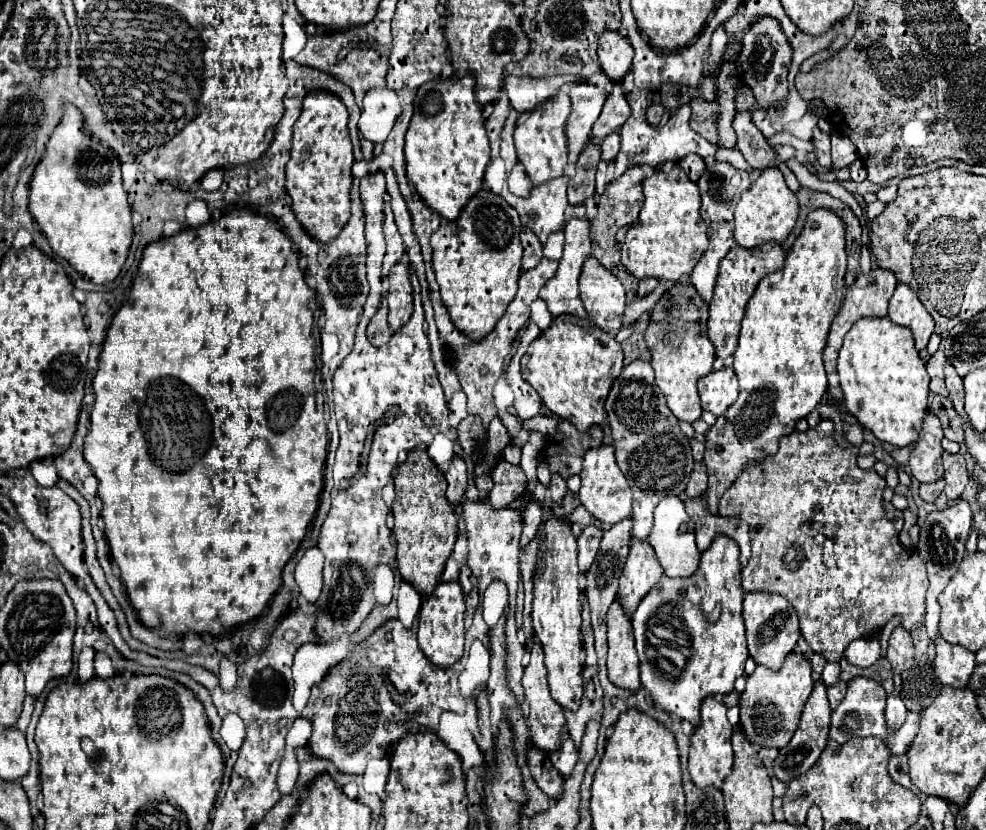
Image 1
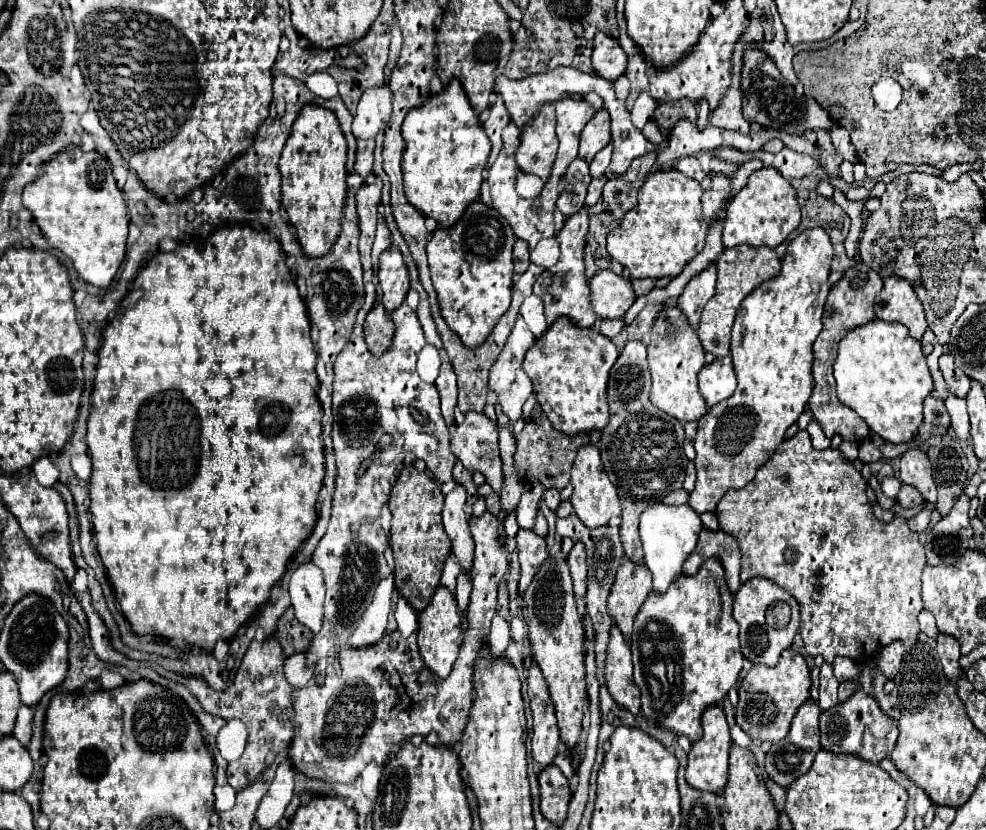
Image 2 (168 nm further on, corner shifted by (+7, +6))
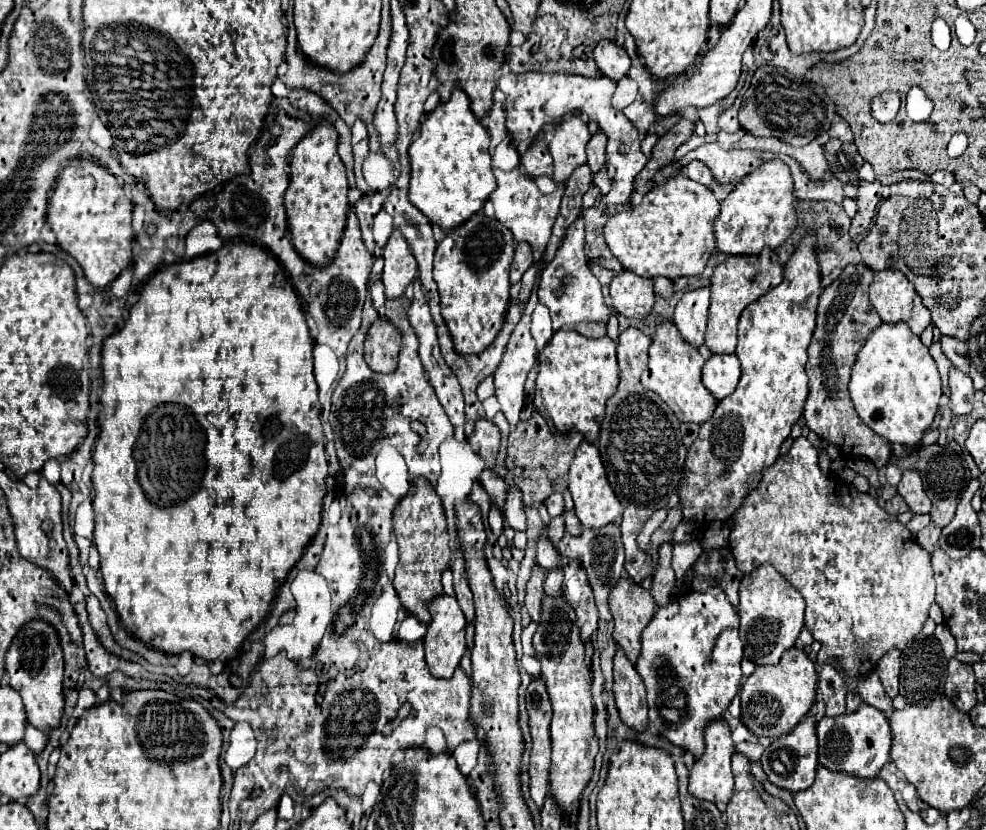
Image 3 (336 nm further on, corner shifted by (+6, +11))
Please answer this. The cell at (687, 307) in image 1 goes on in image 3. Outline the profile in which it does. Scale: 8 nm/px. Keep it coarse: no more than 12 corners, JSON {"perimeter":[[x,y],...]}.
{"perimeter":[[657,315],[641,385],[679,421],[705,423],[717,399],[699,349]]}

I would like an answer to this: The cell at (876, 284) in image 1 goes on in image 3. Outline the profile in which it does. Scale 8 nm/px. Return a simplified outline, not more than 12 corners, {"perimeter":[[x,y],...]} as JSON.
{"perimeter":[[875,271],[823,289],[809,345],[805,425],[845,457],[889,463],[849,401],[861,341],[881,325]]}

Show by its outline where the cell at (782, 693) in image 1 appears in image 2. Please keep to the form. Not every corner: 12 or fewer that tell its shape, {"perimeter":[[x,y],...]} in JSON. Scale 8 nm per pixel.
{"perimeter":[[788,648],[778,666],[752,666],[736,724],[778,742],[810,698],[810,668]]}

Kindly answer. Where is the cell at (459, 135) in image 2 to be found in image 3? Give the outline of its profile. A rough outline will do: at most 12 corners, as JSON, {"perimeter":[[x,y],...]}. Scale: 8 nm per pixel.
{"perimeter":[[457,87],[409,147],[409,201],[443,231],[497,187]]}

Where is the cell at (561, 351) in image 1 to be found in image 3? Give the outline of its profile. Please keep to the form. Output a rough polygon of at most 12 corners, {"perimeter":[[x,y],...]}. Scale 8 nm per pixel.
{"perimeter":[[555,331],[535,409],[599,437],[619,369],[611,337]]}

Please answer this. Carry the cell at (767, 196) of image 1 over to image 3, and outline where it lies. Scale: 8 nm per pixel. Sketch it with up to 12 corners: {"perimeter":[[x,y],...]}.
{"perimeter":[[783,161],[745,175],[721,201],[717,249],[779,247],[797,227]]}

